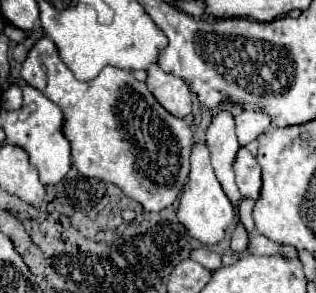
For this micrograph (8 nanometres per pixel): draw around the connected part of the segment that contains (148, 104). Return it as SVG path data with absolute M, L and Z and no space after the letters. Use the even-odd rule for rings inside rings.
M43 34L35 40L33 48L29 50L23 66L21 66L21 78L31 84L33 88L41 90L49 100L53 100L57 106L61 106L65 116L65 136L71 140L71 154L73 154L73 166L83 176L93 176L103 182L111 182L123 190L125 196L131 196L135 202L143 206L145 212L159 212L163 208L169 208L177 196L183 190L183 184L189 176L189 152L193 146L193 134L191 126L183 118L171 116L147 90L145 82L137 82L133 78L133 72L107 66L101 70L101 74L89 82L81 82L73 76L73 72L65 66L65 62L59 58L57 48L53 40Z

